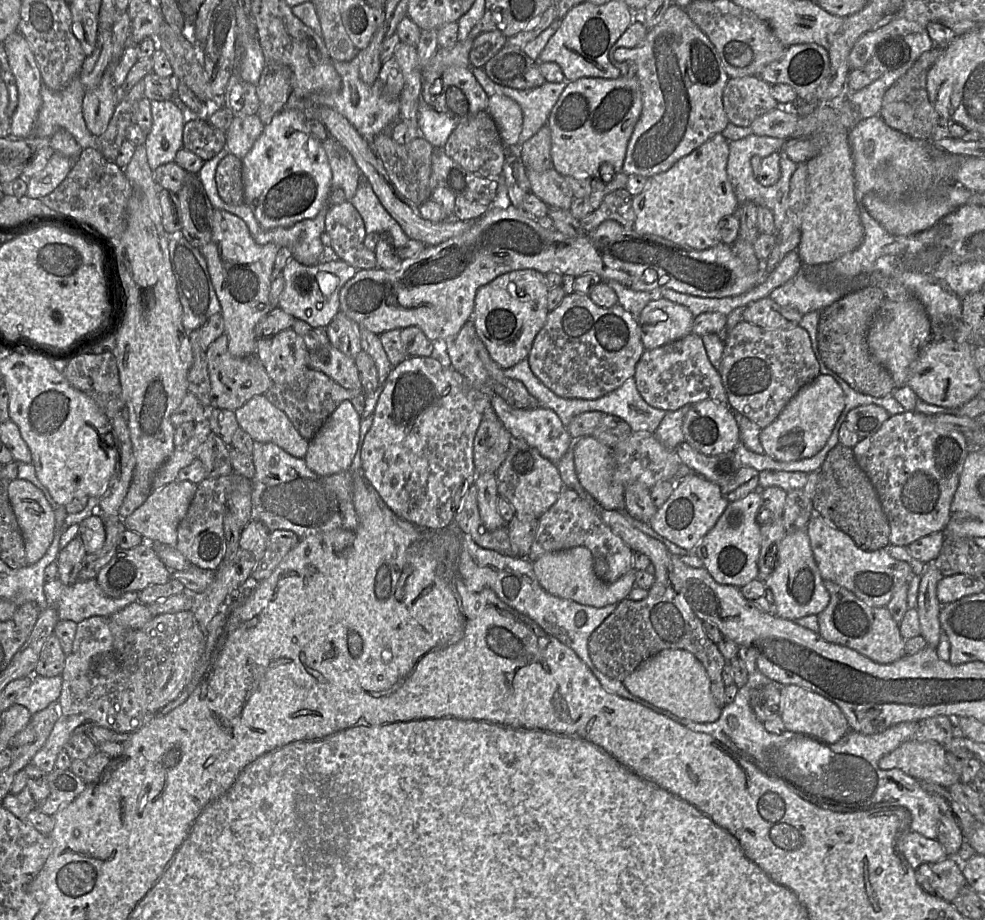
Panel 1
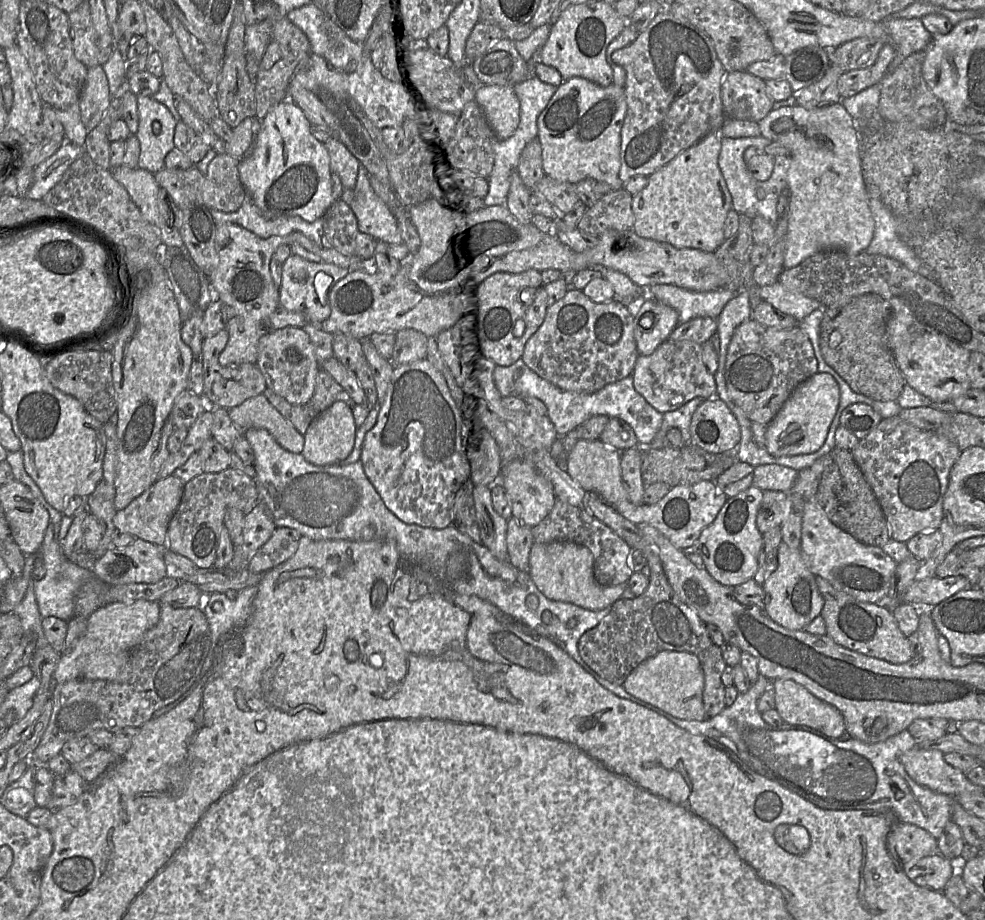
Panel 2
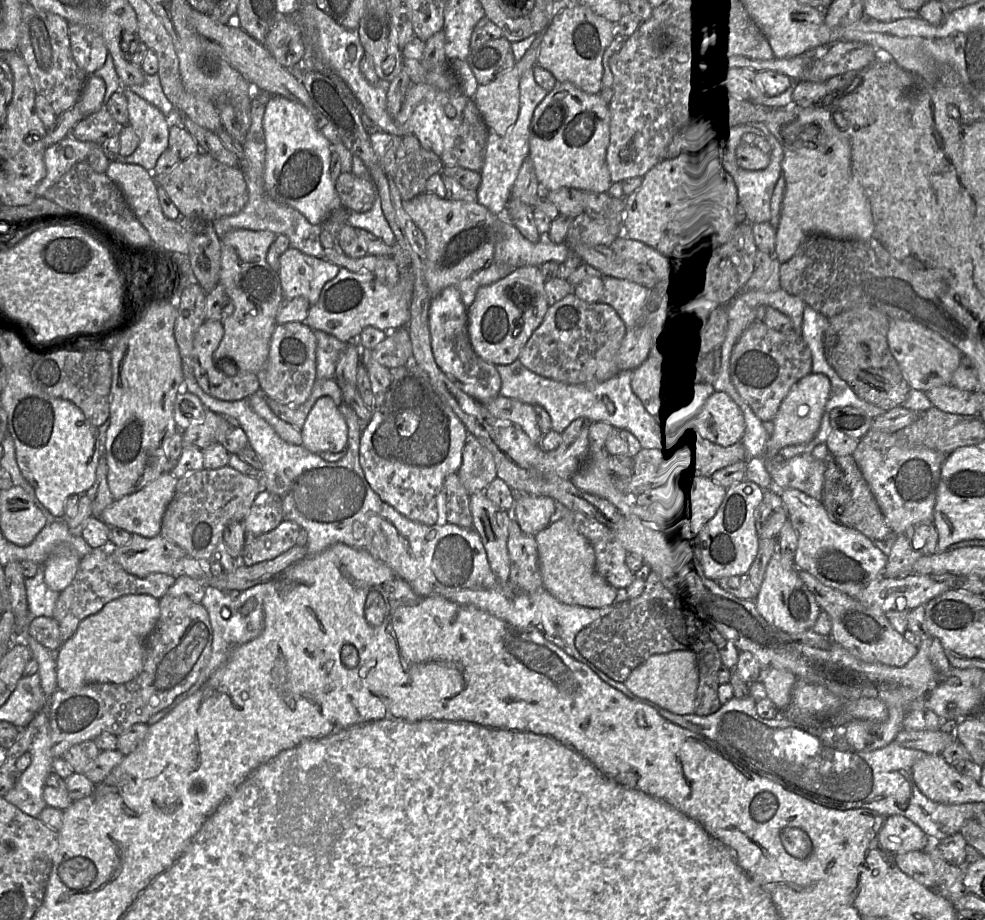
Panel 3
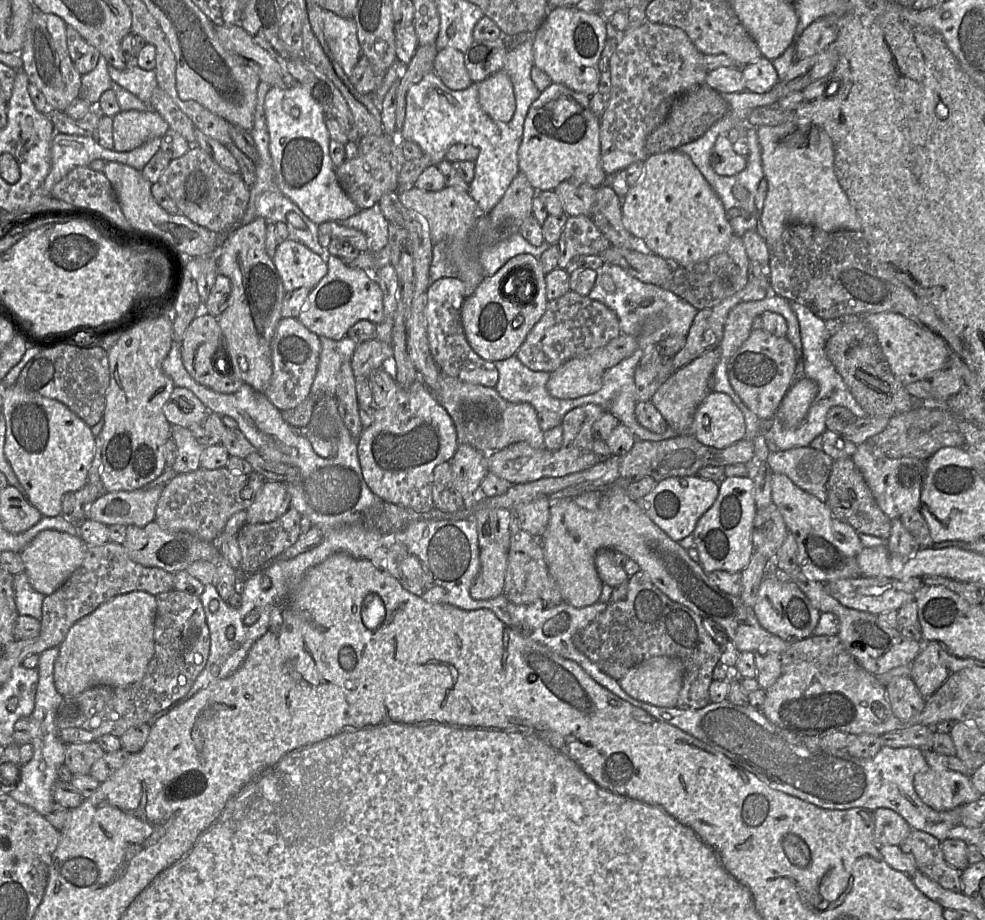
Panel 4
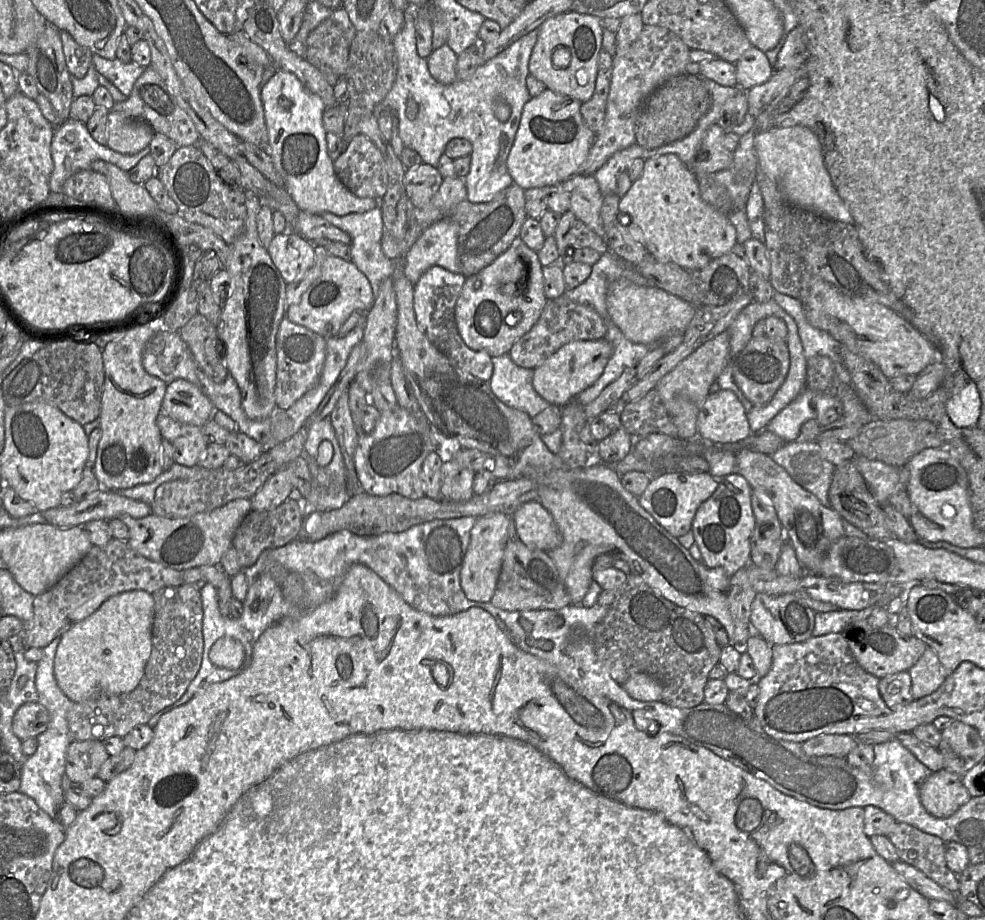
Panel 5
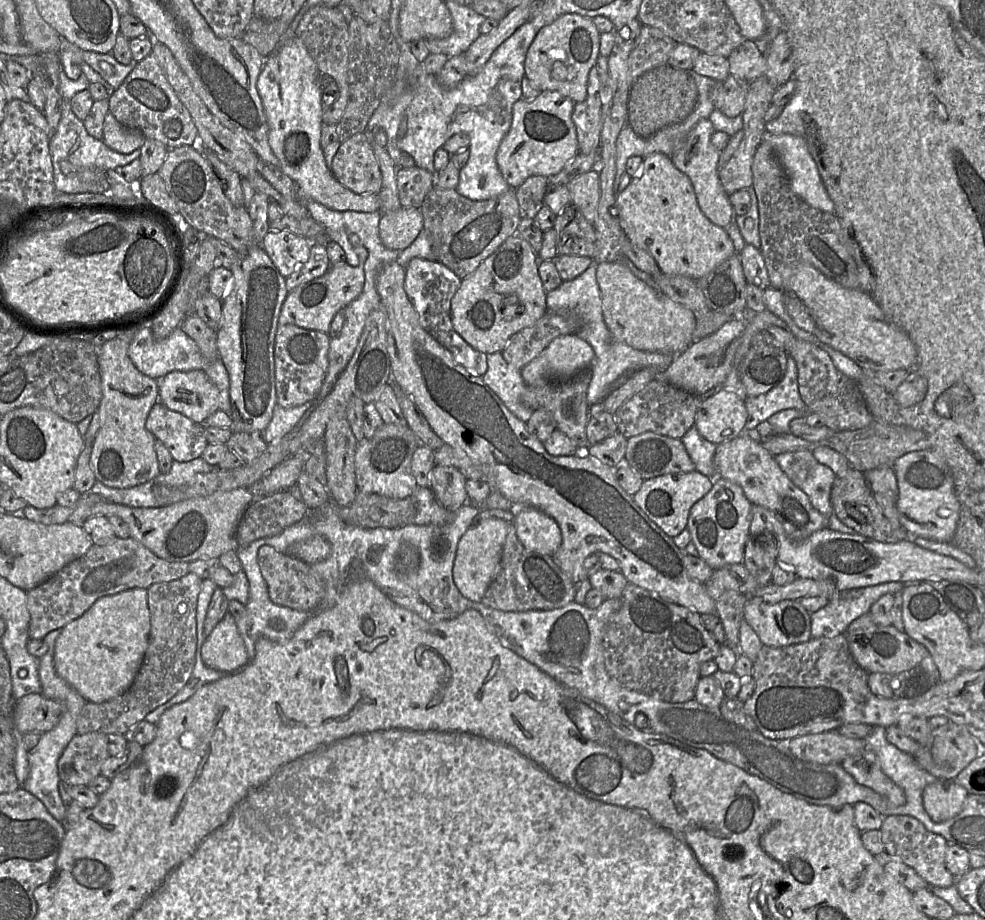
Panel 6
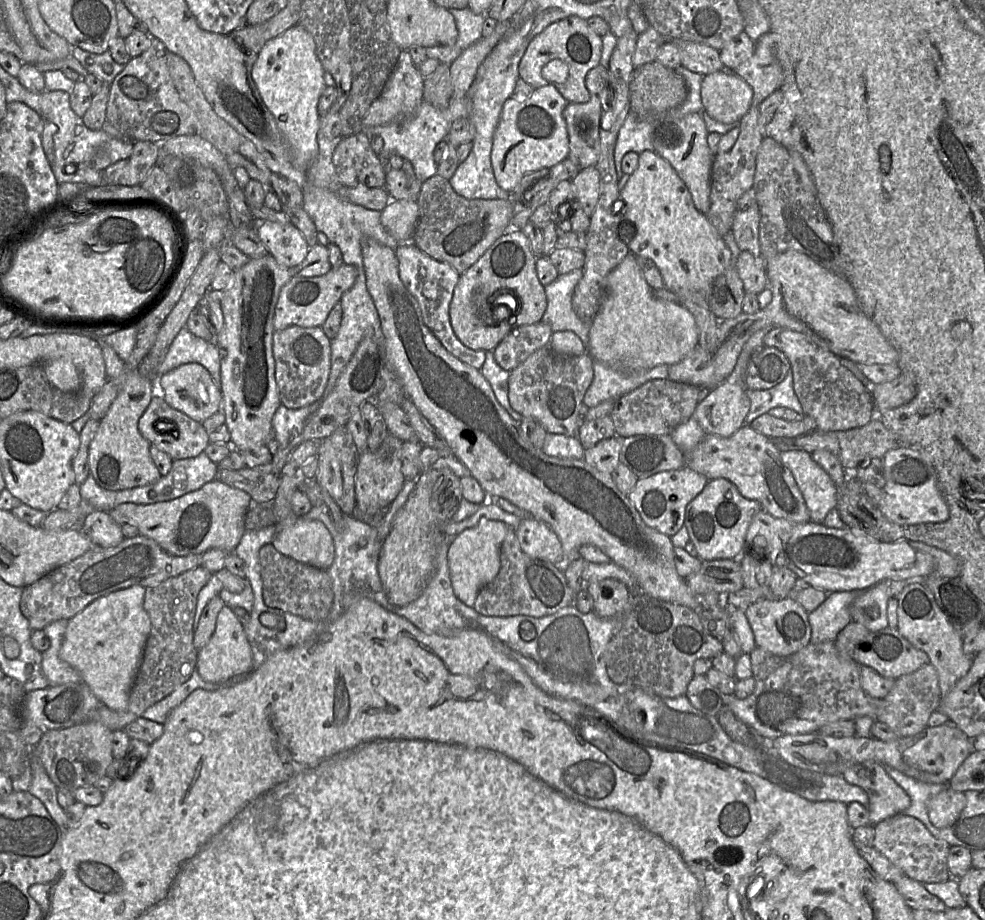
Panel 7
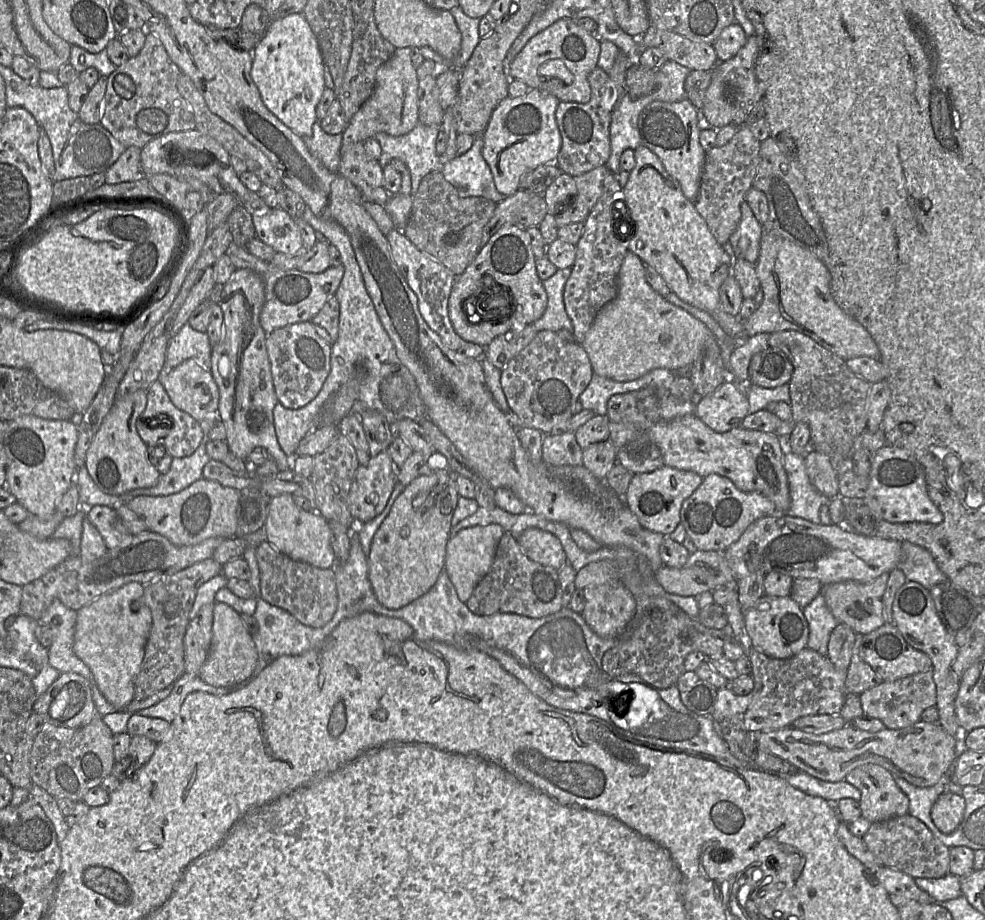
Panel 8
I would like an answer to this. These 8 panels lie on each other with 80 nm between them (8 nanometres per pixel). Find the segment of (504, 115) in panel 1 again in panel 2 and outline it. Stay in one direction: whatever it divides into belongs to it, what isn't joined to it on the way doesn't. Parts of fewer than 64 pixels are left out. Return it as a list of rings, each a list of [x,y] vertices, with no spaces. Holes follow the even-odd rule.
[[[482,85],[476,89],[475,102],[482,108],[487,121],[499,140],[511,137],[520,123],[520,102],[513,85]]]

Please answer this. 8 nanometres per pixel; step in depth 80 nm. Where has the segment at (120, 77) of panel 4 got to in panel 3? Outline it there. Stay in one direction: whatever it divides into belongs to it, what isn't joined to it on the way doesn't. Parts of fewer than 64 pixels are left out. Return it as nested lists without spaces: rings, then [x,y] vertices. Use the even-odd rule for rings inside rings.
[[[157,74],[146,75],[144,83],[128,87],[145,101],[158,108],[171,125],[183,126],[183,115],[176,110],[163,92],[160,78]]]

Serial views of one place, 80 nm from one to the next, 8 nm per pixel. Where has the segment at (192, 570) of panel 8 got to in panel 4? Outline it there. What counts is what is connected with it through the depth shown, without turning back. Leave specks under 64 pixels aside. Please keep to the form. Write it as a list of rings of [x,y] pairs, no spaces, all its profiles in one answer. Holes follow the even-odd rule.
[[[175,589],[155,598],[154,654],[144,676],[131,685],[98,685],[74,697],[64,697],[56,713],[57,734],[64,744],[91,742],[106,734],[120,737],[129,728],[147,723],[154,714],[185,696],[204,669],[210,634],[200,598]]]

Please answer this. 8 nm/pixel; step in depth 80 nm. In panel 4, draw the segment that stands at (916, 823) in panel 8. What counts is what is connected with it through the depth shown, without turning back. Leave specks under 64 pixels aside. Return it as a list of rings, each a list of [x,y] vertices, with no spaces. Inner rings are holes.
[[[912,829],[909,836],[899,845],[903,852],[915,859],[918,871],[945,889],[962,893],[961,871],[945,861],[941,841],[934,836]]]

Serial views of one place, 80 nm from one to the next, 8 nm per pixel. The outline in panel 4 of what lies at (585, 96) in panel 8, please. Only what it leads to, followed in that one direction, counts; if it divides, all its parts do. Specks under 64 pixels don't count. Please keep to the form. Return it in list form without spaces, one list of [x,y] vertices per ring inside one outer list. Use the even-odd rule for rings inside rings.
[[[572,7],[552,9],[533,34],[534,66],[544,71],[553,83],[593,96],[599,88],[599,60],[607,36],[608,20],[601,14],[587,13]]]

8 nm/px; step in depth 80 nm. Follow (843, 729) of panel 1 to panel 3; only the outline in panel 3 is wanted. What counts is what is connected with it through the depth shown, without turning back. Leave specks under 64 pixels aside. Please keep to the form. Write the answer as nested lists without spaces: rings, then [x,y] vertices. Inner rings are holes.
[[[761,669],[760,682],[763,683],[767,697],[779,711],[784,711],[791,700],[791,693],[797,677],[784,669]]]

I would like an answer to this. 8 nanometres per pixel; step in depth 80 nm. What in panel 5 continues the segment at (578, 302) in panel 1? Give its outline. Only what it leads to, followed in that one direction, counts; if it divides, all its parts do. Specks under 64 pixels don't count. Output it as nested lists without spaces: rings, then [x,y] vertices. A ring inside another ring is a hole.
[[[561,295],[547,300],[547,304],[531,330],[520,337],[508,355],[512,361],[524,368],[534,369],[559,350],[563,345],[579,340],[599,340],[606,335],[607,328],[599,314],[588,305],[578,304]]]

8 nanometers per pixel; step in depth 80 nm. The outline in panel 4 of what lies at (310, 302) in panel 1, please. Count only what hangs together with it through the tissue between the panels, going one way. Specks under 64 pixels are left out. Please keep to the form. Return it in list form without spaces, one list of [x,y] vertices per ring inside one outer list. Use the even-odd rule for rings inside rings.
[[[286,239],[277,245],[272,261],[285,292],[301,287],[312,289],[327,274],[327,263],[305,245]]]

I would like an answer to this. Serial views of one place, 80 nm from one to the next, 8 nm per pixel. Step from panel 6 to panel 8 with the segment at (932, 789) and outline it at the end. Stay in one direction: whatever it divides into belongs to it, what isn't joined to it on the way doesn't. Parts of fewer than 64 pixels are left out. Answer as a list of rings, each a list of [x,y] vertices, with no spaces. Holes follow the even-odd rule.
[[[947,790],[933,805],[931,819],[938,830],[944,834],[950,834],[961,823],[965,806],[965,799],[960,790]]]

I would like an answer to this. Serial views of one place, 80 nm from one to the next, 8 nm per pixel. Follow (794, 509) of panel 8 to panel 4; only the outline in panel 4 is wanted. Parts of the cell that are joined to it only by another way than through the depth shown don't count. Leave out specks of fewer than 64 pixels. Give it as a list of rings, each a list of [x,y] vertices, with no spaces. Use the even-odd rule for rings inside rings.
[[[811,446],[772,450],[768,456],[768,464],[773,473],[786,475],[796,486],[824,503],[833,462],[823,450]]]

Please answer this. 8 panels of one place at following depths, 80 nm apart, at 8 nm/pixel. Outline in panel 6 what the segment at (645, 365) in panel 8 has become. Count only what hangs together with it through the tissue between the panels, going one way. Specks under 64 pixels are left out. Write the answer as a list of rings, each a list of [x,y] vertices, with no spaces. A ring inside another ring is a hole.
[[[623,263],[598,264],[596,279],[601,292],[603,318],[615,340],[637,350],[669,354],[681,354],[693,343],[694,313],[645,284]]]

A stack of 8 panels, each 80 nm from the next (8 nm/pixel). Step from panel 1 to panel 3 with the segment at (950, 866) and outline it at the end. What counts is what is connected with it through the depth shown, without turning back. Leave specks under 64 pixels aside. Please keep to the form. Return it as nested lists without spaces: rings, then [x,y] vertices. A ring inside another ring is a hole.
[[[911,851],[895,855],[899,869],[916,882],[937,889],[937,873],[933,861],[925,851]]]

